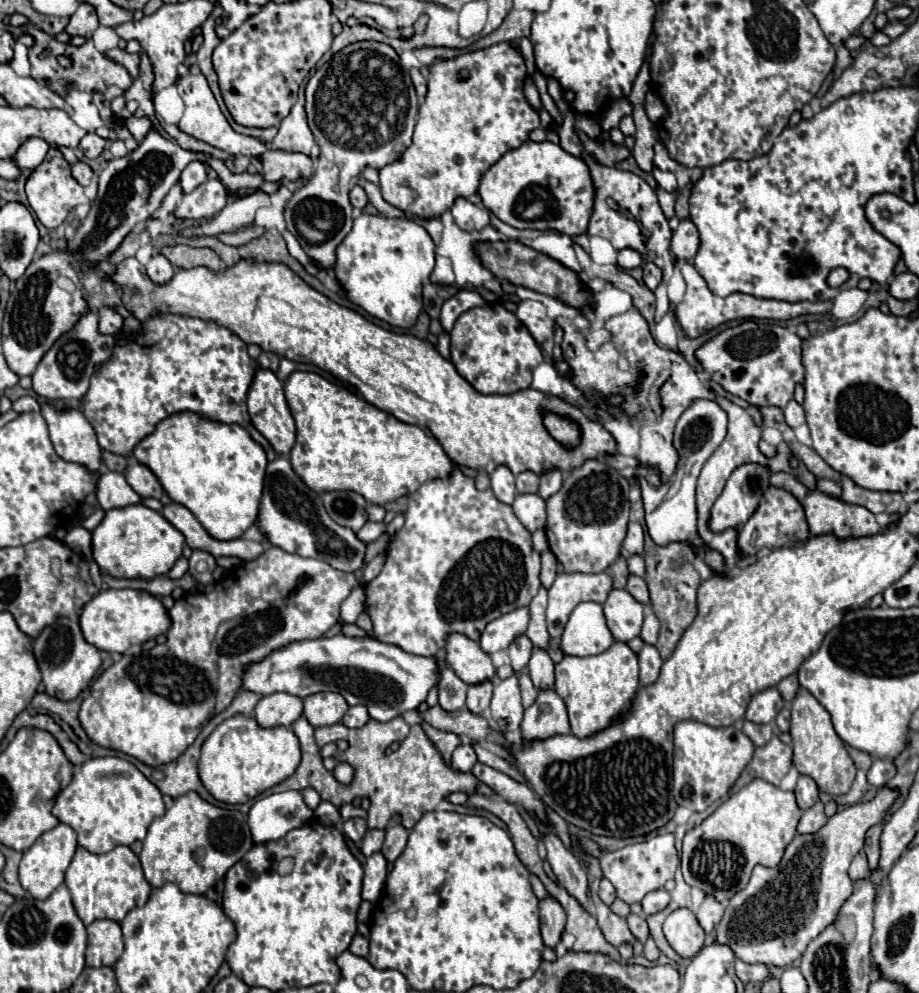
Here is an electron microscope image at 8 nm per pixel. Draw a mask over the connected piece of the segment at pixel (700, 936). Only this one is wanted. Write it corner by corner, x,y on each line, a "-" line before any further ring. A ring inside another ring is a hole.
688,908
674,910
664,922
664,934
670,946
682,956
692,958
704,946
704,930
700,928
696,914

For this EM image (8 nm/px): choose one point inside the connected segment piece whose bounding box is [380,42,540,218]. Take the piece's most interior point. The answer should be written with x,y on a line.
474,112

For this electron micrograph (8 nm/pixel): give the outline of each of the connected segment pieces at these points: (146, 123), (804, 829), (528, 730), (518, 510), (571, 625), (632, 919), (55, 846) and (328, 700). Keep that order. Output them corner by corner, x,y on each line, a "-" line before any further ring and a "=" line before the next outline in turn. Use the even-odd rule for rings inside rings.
130,116
130,118
126,118
126,128
130,130
130,134
132,134
138,142
142,142
144,136
148,134
148,130
152,128
152,122
150,122
146,116
142,116
142,118
=
816,802
812,808
808,808
800,822
798,822
798,832
800,834
812,834
816,830
820,830
826,824
826,814
824,814
824,804
=
540,690
530,708
524,710
522,736
524,740
542,740
554,734
568,734
568,712
564,700
552,690
=
516,494
516,500
512,502
514,514
526,526
528,532
544,528
544,524
546,524
544,506
546,506
546,502
538,494
=
582,602
574,608
562,634
562,650
570,656
592,656
608,650
614,638
606,626
602,606
=
628,914
628,926
630,926
630,932
640,940
644,942
650,934
648,934
648,924
646,924
646,918
644,916
638,916
638,914
=
58,824
56,828
44,832
34,844
32,848
28,848
20,860
20,884
24,890
28,890
34,898
38,900
46,900
54,888
58,888
64,882
64,872
76,852
76,832
68,826
68,824
=
318,692
304,698
304,716
314,728
338,724
348,708
344,696
336,692

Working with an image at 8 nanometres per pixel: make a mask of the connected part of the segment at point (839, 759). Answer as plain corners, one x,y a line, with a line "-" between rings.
798,688
792,700
792,726
790,726
792,746
794,746
794,766
800,774
808,774
814,778
820,790
828,794
844,794
852,786
856,776
856,768
852,758
848,756
844,742
836,734
828,710
806,690

